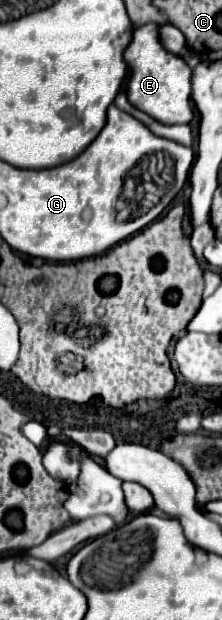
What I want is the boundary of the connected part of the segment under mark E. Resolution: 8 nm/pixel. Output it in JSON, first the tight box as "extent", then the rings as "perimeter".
{"extent":[124,23,192,123],"perimeter":[[[146,23],[134,29],[132,41],[124,51],[124,61],[128,65],[128,83],[126,83],[126,97],[128,101],[154,117],[160,123],[190,123],[192,103],[190,103],[190,79],[192,69],[186,65],[186,61],[170,51],[166,51],[158,37],[158,23]]]}

